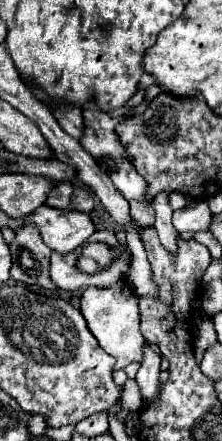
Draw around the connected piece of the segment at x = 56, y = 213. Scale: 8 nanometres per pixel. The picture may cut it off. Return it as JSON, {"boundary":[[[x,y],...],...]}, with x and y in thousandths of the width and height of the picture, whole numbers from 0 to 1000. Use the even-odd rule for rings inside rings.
{"boundary":[[[203,465],[131,485],[113,503],[158,503],[194,535],[194,549],[230,567],[275,576],[329,571],[338,562],[374,558],[392,540],[428,526],[428,508],[383,481],[266,476]]]}

